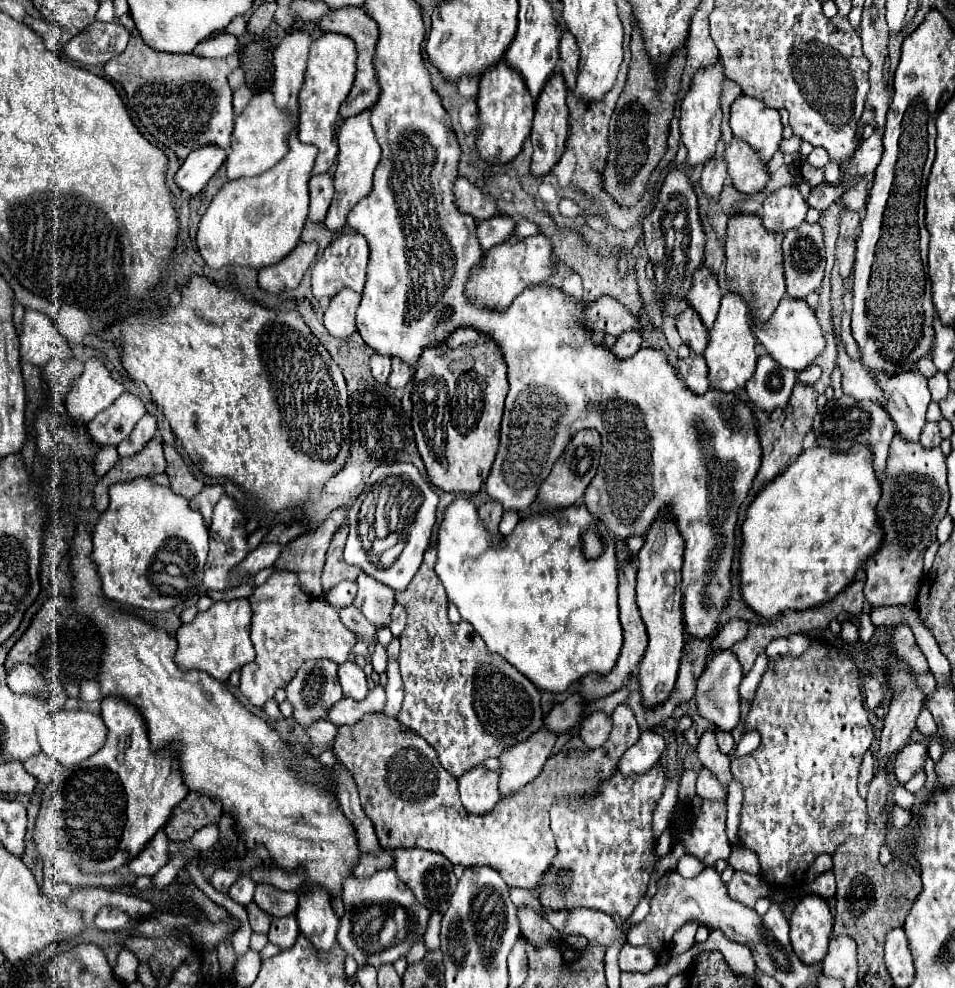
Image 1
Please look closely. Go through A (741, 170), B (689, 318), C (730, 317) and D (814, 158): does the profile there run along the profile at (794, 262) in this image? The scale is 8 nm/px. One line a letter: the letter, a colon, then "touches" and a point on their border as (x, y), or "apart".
A: apart
B: apart
C: apart
D: apart

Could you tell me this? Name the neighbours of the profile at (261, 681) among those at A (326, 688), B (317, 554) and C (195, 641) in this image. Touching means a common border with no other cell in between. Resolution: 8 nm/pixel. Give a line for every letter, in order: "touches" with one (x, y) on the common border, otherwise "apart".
A: touches (310, 658)
B: touches (298, 582)
C: touches (249, 635)

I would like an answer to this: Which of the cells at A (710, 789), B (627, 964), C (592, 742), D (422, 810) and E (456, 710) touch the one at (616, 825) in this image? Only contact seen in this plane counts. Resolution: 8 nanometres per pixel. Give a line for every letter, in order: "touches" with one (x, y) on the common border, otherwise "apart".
A: apart
B: apart
C: apart
D: touches (549, 821)
E: apart

